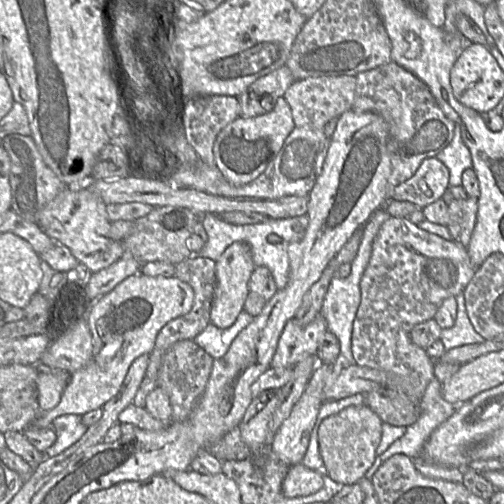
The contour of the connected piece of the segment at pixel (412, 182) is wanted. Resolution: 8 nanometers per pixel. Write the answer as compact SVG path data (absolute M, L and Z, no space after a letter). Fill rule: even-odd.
M435 156L423 160L411 178L397 185L391 199L408 201L422 209L442 198L448 187L449 169Z

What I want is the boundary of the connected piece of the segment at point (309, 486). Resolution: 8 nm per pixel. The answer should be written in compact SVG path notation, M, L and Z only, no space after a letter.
M302 463L290 466L282 482L281 493L287 498L308 496L324 485L323 471L313 470Z

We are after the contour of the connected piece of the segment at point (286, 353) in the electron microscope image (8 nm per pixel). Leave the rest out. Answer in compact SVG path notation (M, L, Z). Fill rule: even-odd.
M319 314L309 324L300 325L294 317L287 321L270 367L292 368L307 356L315 356L322 337L327 332L325 319Z

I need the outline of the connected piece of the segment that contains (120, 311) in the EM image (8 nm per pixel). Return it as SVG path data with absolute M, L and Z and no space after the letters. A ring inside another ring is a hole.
M138 272L91 303L84 314L92 335L92 359L71 374L58 405L40 413L31 425L47 428L61 415L83 416L102 408L118 393L133 361L151 353L159 331L171 320L187 314L193 305L193 298L192 288L175 276L150 277Z

